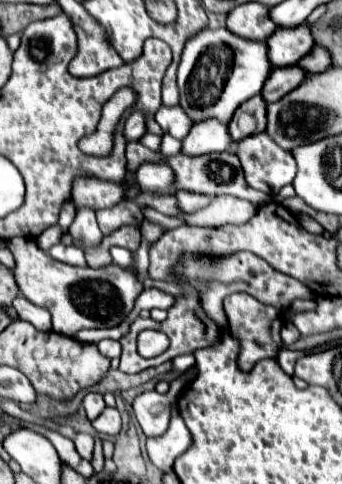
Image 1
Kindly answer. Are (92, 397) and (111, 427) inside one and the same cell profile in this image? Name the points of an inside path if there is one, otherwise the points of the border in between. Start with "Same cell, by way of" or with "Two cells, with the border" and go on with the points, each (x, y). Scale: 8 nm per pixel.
Two cells, with the border (92, 421), (95, 420), (95, 418), (98, 418), (99, 414), (101, 414), (101, 412), (103, 412), (103, 410), (106, 407)

